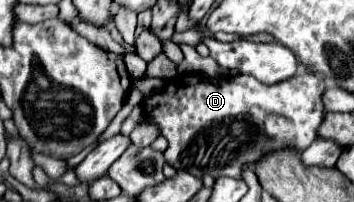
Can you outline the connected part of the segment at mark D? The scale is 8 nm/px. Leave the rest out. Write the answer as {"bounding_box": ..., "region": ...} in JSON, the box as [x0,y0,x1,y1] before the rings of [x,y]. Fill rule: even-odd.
{"bounding_box":[146,73,324,179],"region":[[[298,73],[286,81],[274,85],[262,85],[252,75],[236,75],[236,77],[208,77],[208,75],[178,75],[170,79],[162,91],[154,93],[148,99],[146,117],[154,117],[160,125],[162,135],[168,139],[168,149],[164,151],[166,161],[176,171],[190,171],[190,175],[202,177],[204,173],[218,177],[234,177],[242,179],[242,171],[264,159],[264,155],[280,149],[304,151],[314,139],[316,129],[324,115],[322,95],[324,79],[312,73]]]}

